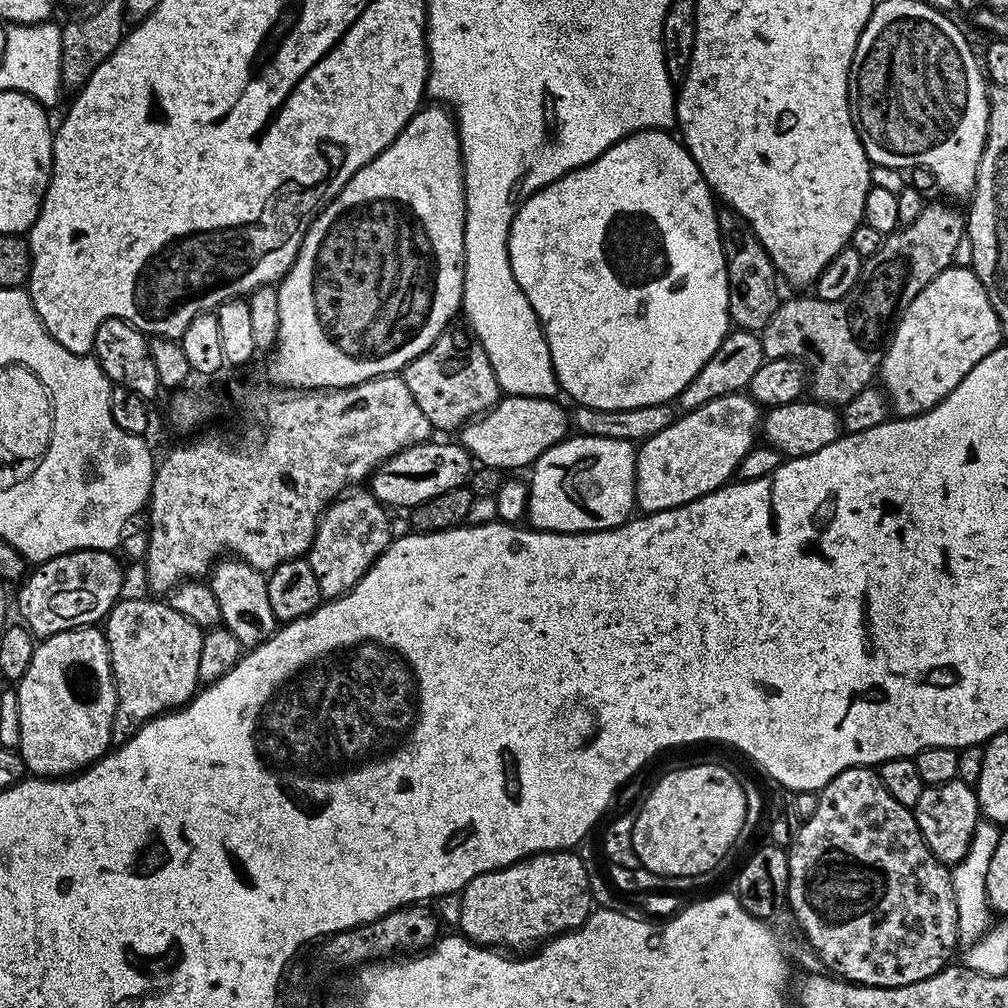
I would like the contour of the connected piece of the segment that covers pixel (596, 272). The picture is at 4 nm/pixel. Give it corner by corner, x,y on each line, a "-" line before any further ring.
646,130
622,138
601,156
594,158
594,162
576,168
544,188
539,188
530,199
520,205
508,235
510,270
514,270
514,282
522,286
522,294
526,294
538,318
540,329
544,331
559,391
576,400
572,402
598,410
630,410
638,406
675,401
681,390
690,382
690,378
694,378
694,374
702,370
710,354
718,350
718,346
730,331
730,321
728,271
720,241
717,211
717,201
711,188
702,178
694,158
683,143
668,130

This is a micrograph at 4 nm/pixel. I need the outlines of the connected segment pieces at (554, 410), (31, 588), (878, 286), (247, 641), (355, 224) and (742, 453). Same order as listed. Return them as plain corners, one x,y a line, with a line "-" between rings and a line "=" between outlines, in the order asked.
505,395
489,412
468,421
459,429
458,440
473,461
486,468
524,468
536,463
546,450
565,439
570,432
570,416
555,399
546,396
=
96,549
67,552
37,565
21,581
14,608
21,623
35,637
44,639
66,630
95,625
107,617
123,595
124,574
116,554
=
925,203
922,214
914,222
905,224
895,232
885,235
880,248
864,260
857,289
841,300
819,300
815,294
800,296
797,300
785,299
774,310
774,318
766,322
764,331
759,333
765,353
772,356
803,357
803,352
812,352
810,364
810,396
822,404
843,406
858,394
858,390
869,387
877,379
880,363
884,360
884,350
890,333
896,329
904,316
904,311
930,286
938,274
953,267
956,251
966,240
966,216
963,211
951,208
948,204
=
221,558
210,569
210,587
214,598
218,598
220,624
234,638
238,638
241,649
251,650
266,642
275,634
278,622
274,610
270,610
270,597
266,586
268,577
244,560
=
424,106
413,114
392,145
362,166
362,170
355,172
350,182
342,186
340,193
312,217
290,270
276,288
280,325
276,346
271,353
272,361
268,364
268,376
272,379
269,381
273,385
288,390
331,390
349,388
376,376
399,373
414,358
418,358
418,354
425,352
453,323
452,315
461,311
464,298
464,164
460,161
460,135
453,113
444,106
432,107
436,108
=
739,392
677,415
666,430
636,448
636,508
644,514
665,512
723,488
757,443
761,420
761,409
751,396

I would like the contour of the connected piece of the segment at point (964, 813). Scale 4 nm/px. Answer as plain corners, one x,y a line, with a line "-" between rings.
957,779
945,784
929,784
922,790
922,798
918,798
914,811
918,830
934,858
946,866
955,866
962,858
966,858
974,830
982,820
973,785

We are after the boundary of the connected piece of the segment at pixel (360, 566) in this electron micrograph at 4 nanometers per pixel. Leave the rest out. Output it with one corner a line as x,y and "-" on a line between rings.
360,490
345,491
325,508
306,553
310,570
314,570
314,578
318,578
318,590
325,601
347,594
394,539
392,524
388,521
389,509
371,491
356,491

